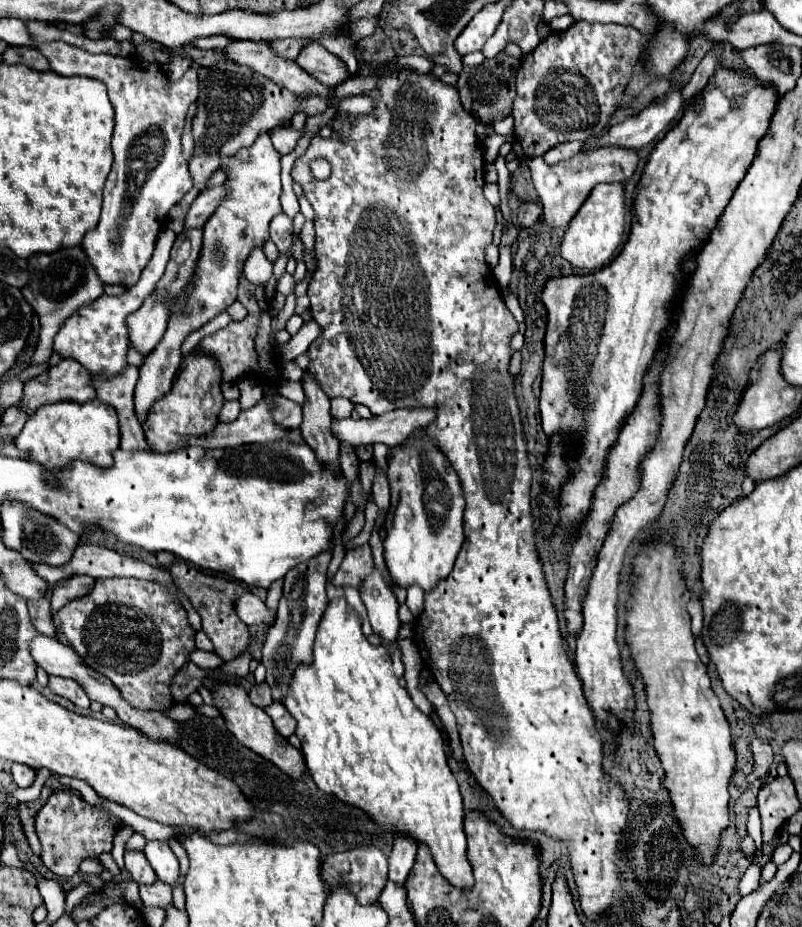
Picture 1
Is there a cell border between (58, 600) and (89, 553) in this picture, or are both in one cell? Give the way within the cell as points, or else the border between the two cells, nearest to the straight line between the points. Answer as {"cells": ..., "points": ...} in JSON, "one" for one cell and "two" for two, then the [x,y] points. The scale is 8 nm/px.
{"cells":"two","points":[[51,589],[53,587],[57,587],[57,585],[59,585],[62,581],[66,581],[68,578],[71,578],[72,576],[88,575],[96,579]]}

